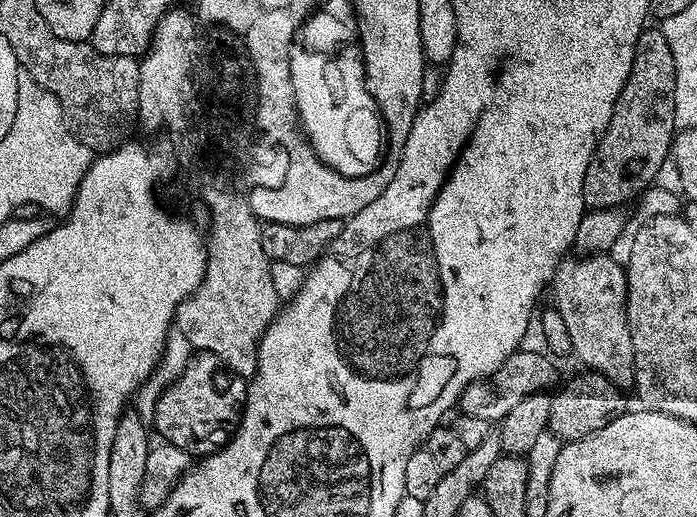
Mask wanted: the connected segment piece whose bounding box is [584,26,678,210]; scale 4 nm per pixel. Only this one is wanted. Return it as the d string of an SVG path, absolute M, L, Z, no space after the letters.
M648 26L636 43L636 57L622 86L622 94L618 94L618 102L614 102L610 126L606 126L606 134L602 134L590 158L584 179L585 209L628 206L628 203L632 204L641 193L655 185L662 162L670 159L672 141L677 131L674 120L674 54L666 43L666 34L662 34L658 26Z

